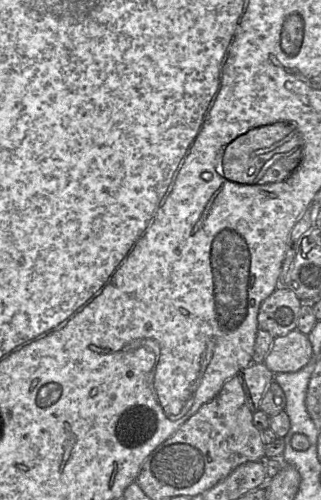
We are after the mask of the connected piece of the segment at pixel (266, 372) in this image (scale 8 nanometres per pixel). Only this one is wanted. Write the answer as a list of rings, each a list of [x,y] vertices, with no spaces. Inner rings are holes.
[[[251,363],[238,375],[241,378],[248,408],[252,413],[260,410],[262,398],[270,383],[274,381],[275,374],[264,363]]]

